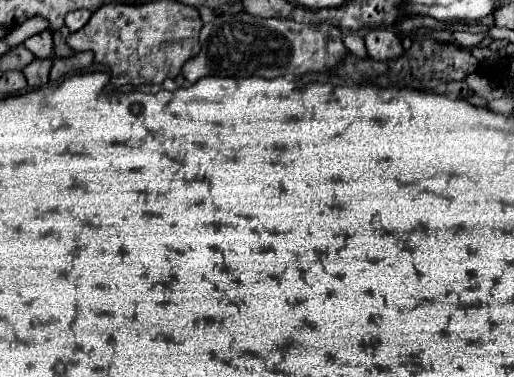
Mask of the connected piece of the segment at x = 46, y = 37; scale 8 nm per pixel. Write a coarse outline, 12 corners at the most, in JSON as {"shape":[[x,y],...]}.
{"shape":[[50,31],[26,39],[24,47],[36,59],[48,59],[54,51]]}

